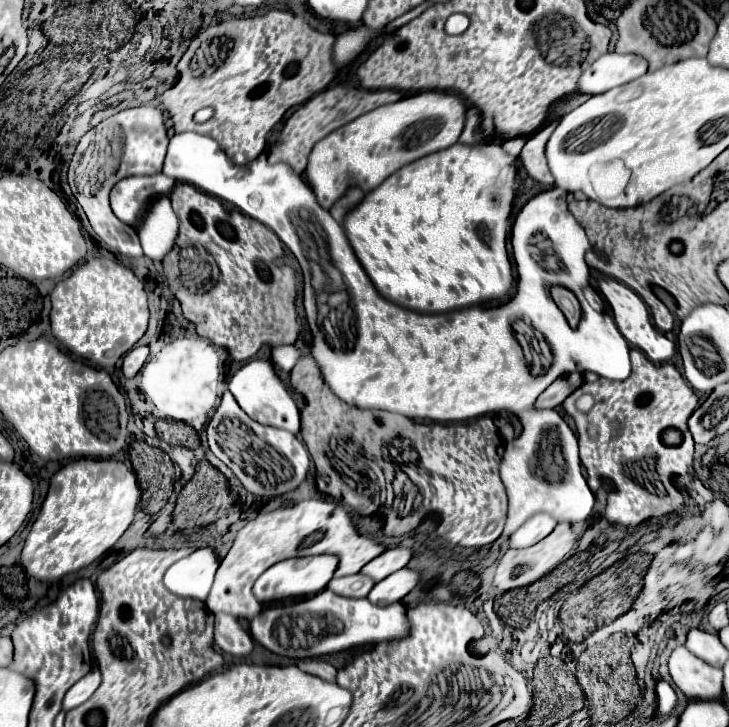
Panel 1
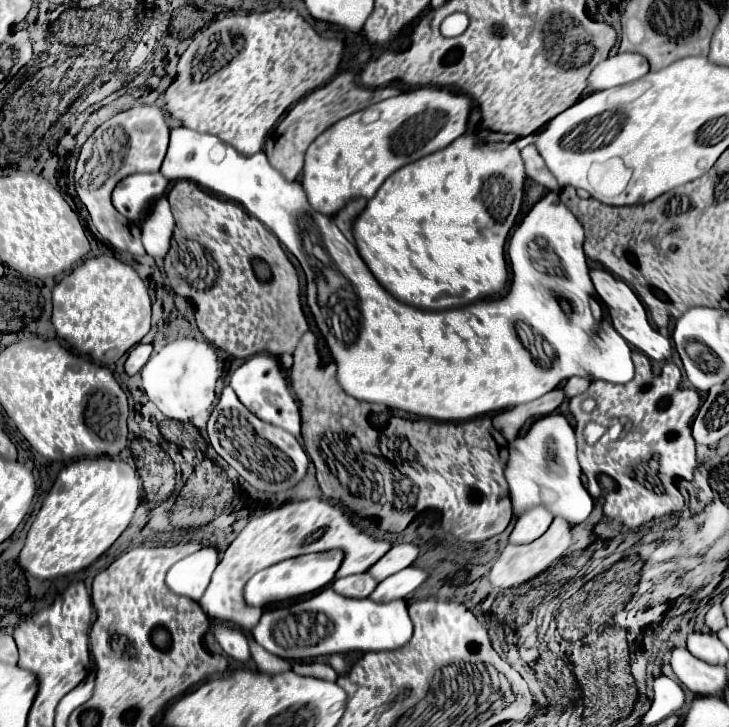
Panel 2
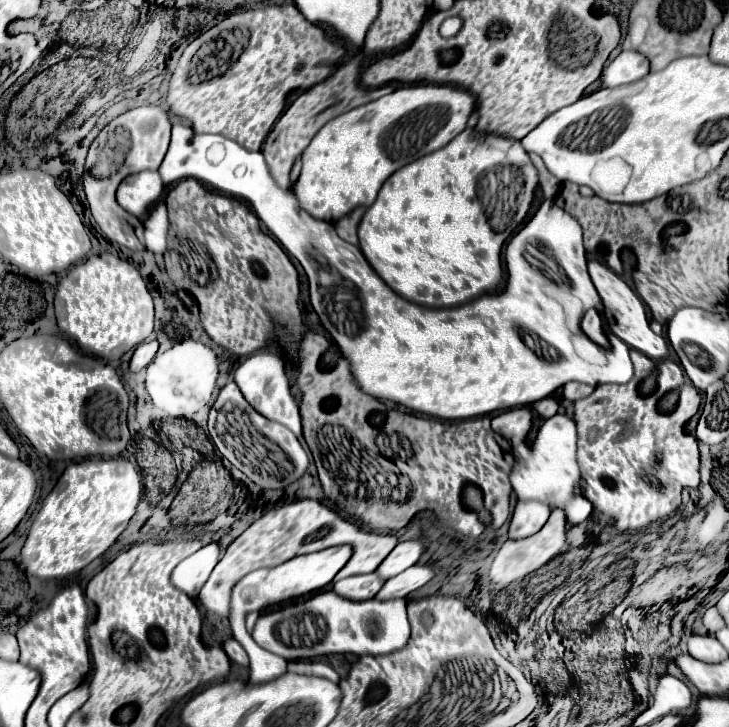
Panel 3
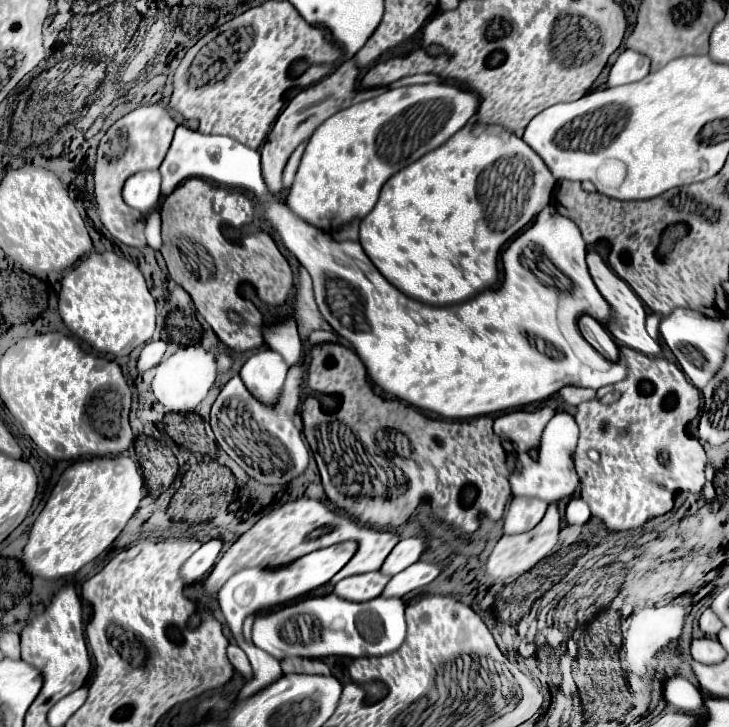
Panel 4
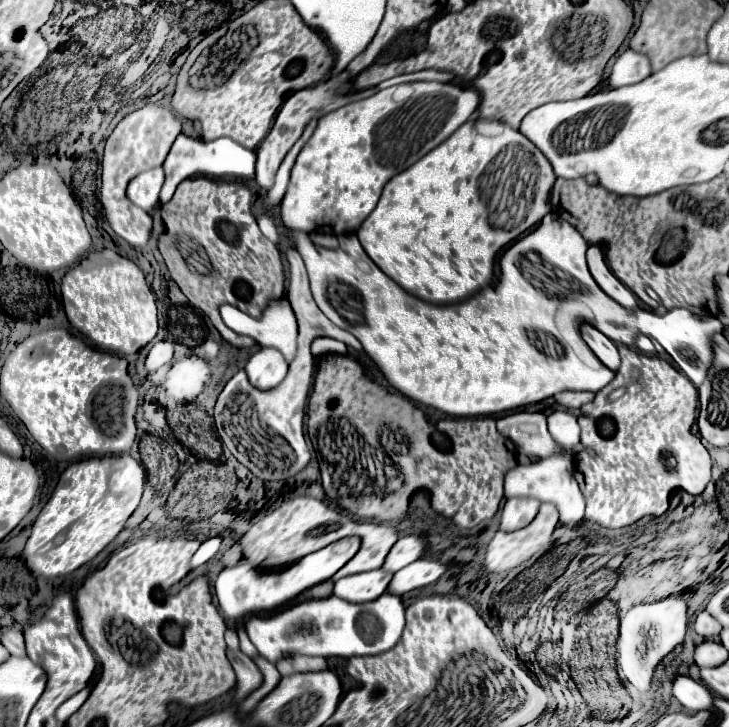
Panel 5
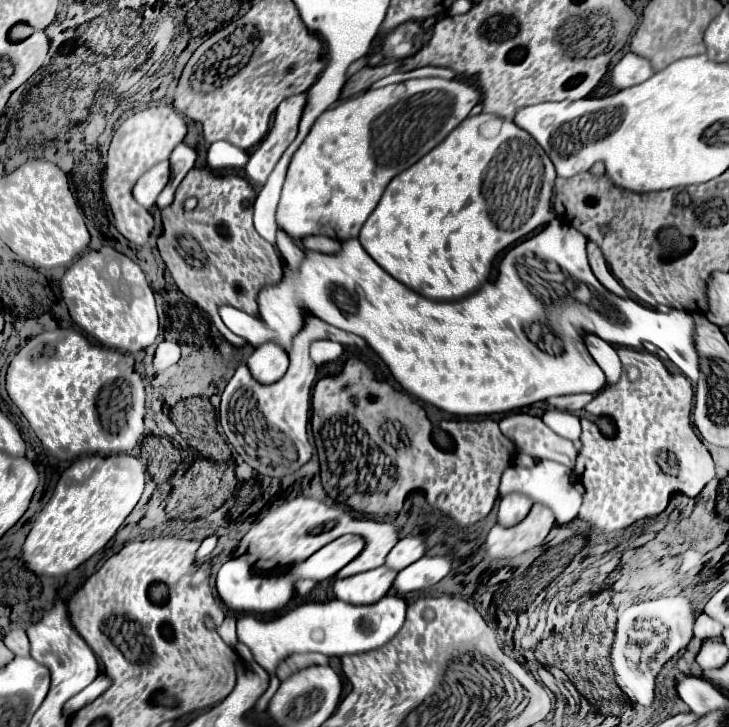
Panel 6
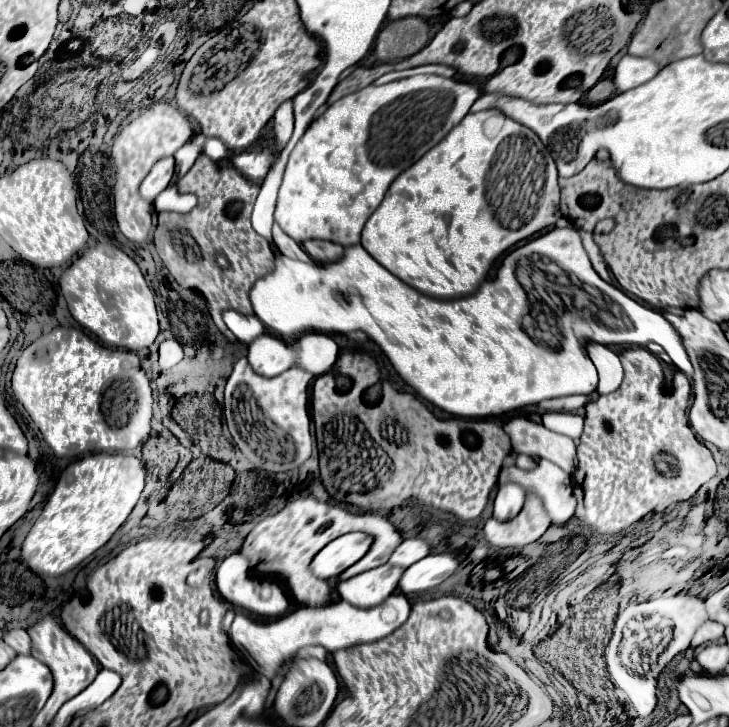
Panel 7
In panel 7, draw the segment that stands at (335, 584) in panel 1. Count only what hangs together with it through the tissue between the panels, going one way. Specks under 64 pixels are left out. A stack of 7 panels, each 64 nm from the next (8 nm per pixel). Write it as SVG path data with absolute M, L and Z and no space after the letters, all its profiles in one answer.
M384 564L380 568L362 572L346 582L338 584L338 594L342 600L358 608L374 608L382 604L398 586L404 568Z

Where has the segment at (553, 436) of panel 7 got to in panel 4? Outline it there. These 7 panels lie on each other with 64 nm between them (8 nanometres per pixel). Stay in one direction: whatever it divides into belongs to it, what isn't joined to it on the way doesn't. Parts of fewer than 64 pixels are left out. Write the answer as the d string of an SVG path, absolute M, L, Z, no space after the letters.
M550 406L540 408L540 412L508 412L494 420L494 432L498 436L506 436L514 442L514 446L522 452L538 450L544 426L554 416L554 410Z

